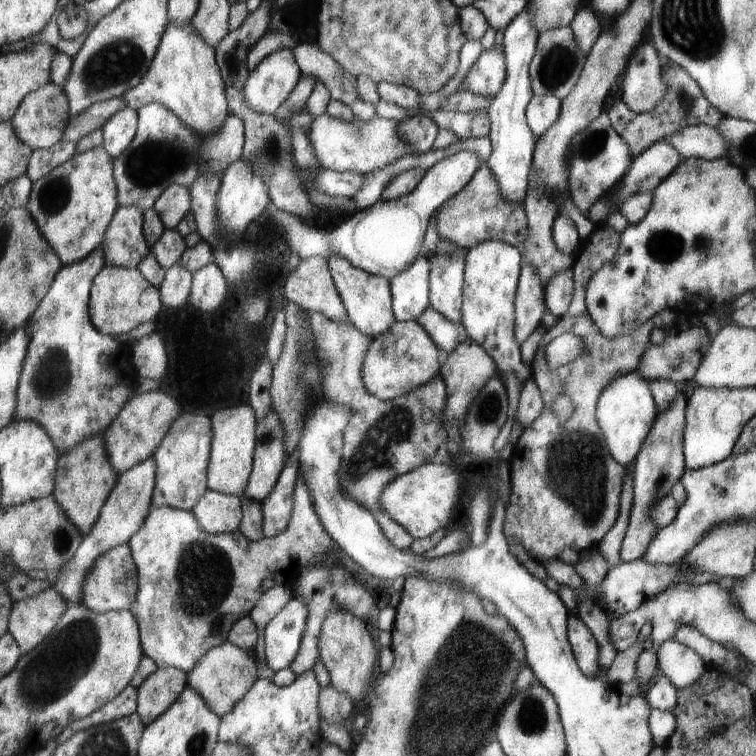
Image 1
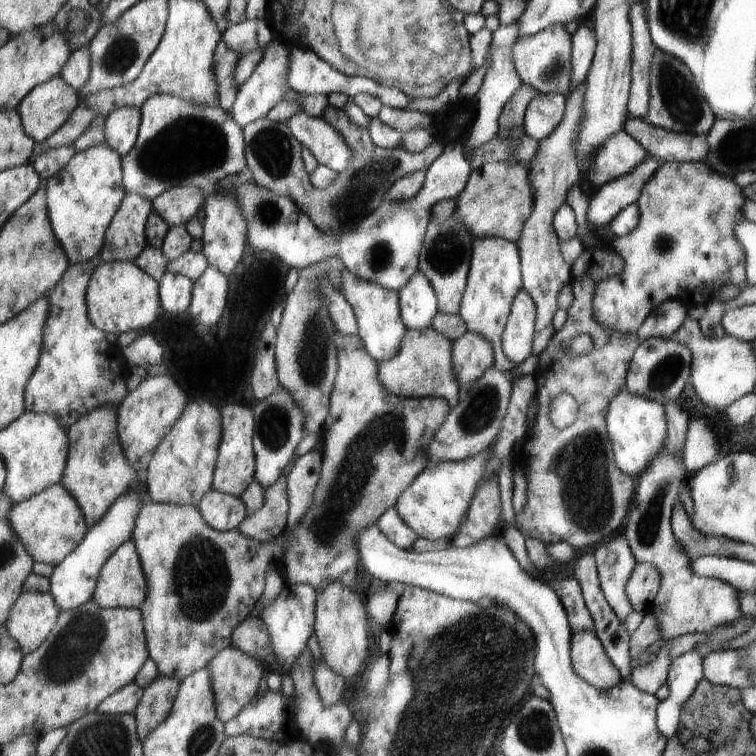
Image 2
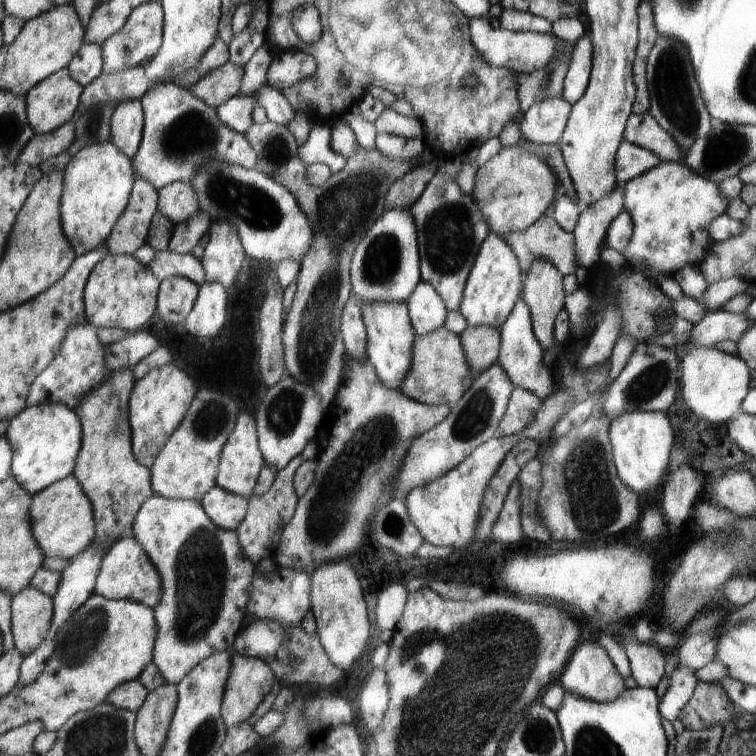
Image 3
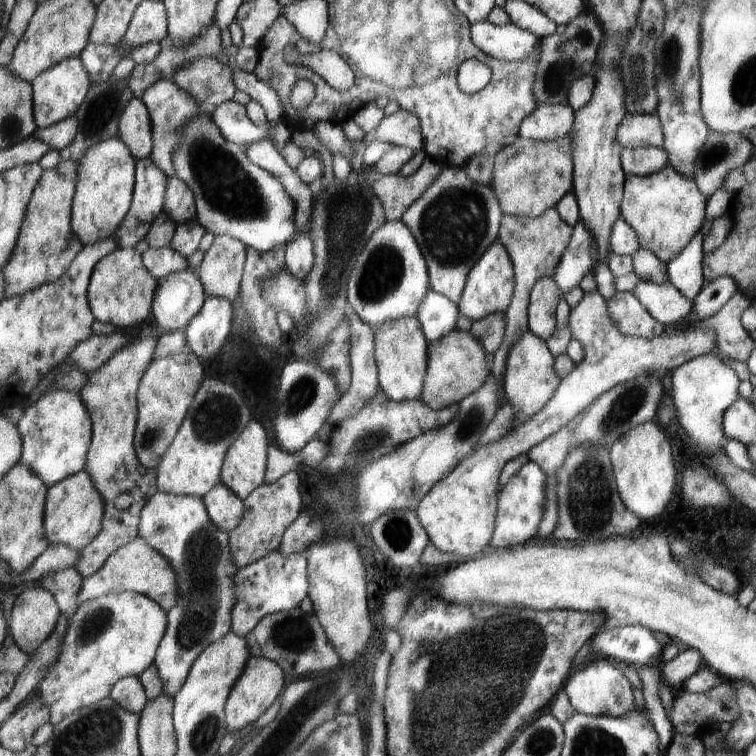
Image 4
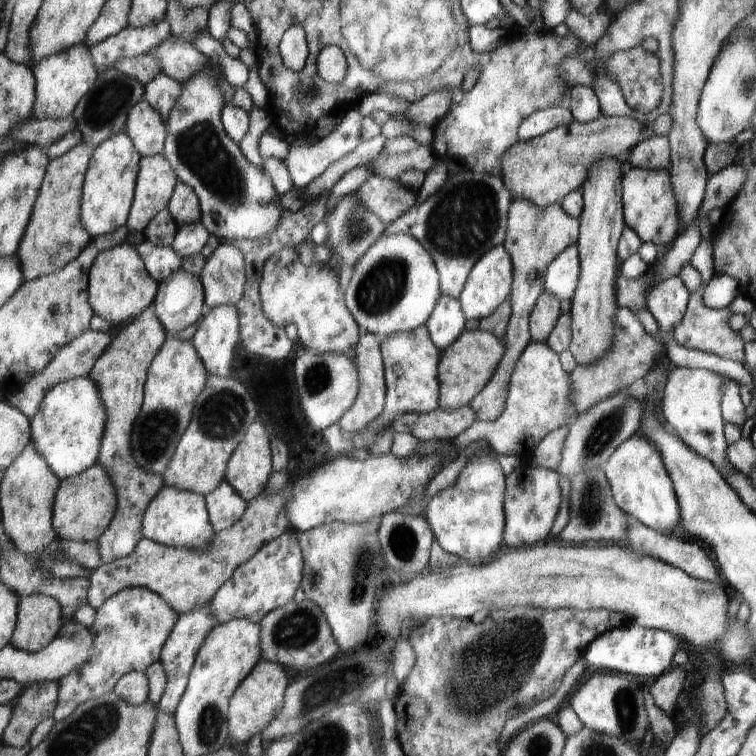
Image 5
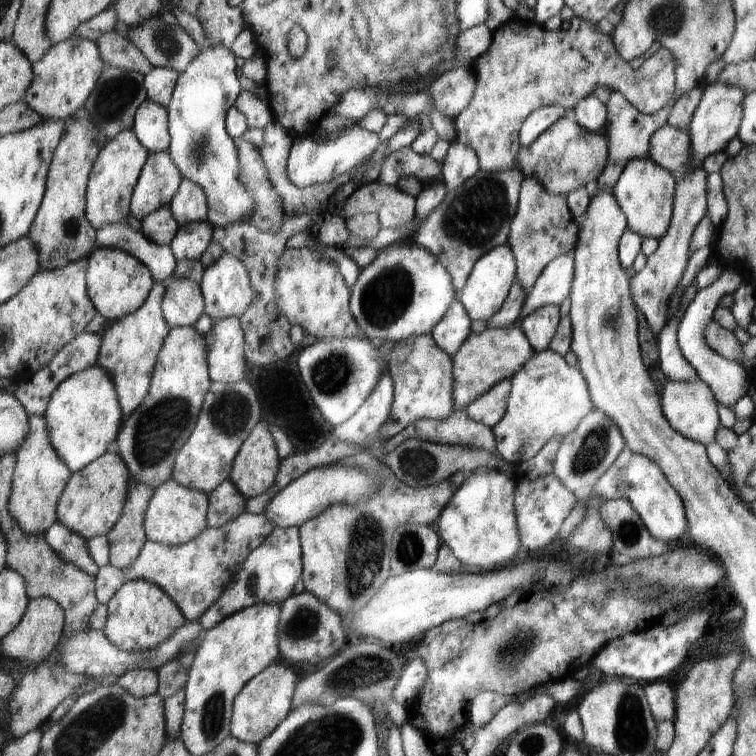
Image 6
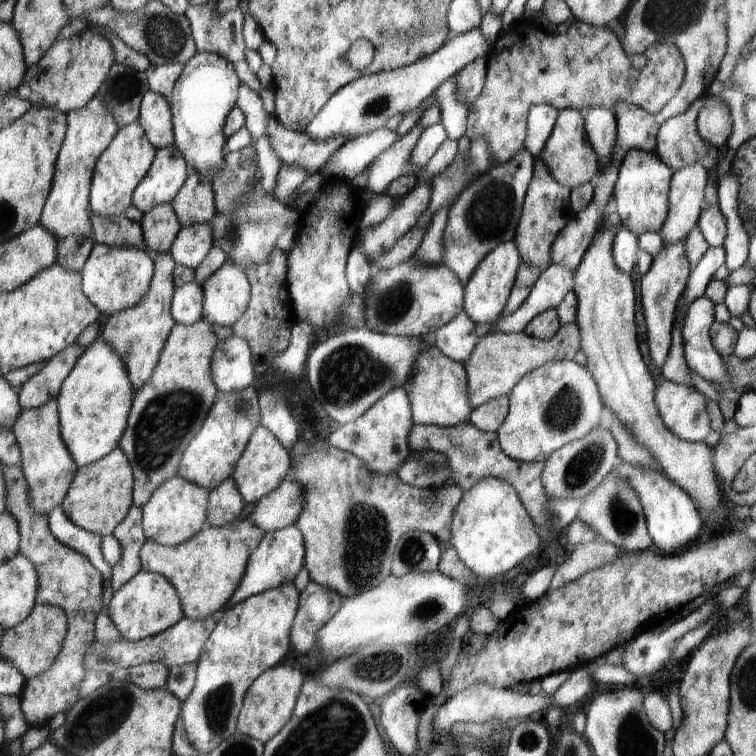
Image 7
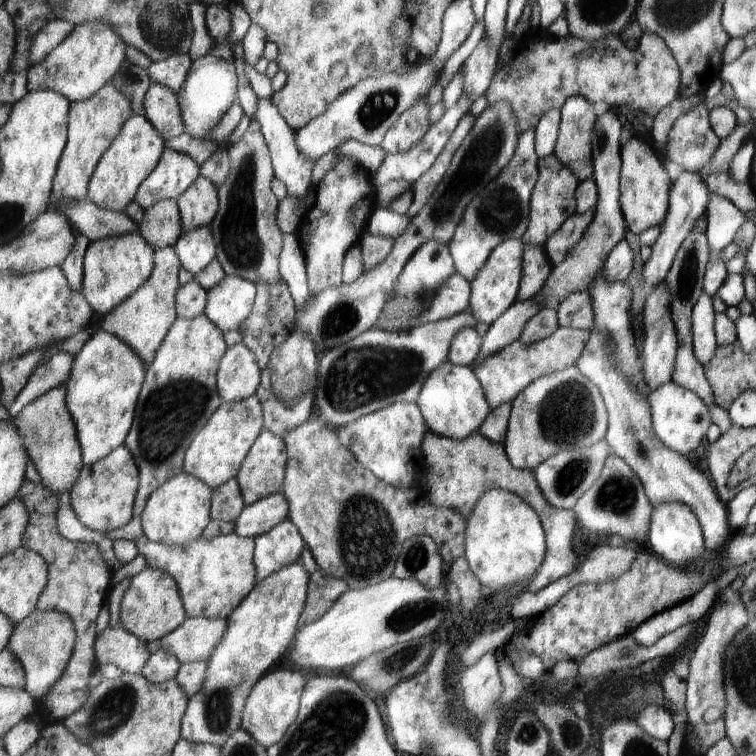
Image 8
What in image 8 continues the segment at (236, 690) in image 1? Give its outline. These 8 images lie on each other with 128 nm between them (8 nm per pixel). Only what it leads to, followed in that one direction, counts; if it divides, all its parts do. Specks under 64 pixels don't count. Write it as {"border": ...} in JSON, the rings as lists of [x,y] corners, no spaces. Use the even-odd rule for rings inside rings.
{"border":[[[274,668],[254,686],[246,702],[246,709],[242,714],[242,727],[254,735],[262,746],[269,749],[279,744],[285,738],[287,730],[291,728],[299,716],[300,705],[306,682],[301,672]]]}

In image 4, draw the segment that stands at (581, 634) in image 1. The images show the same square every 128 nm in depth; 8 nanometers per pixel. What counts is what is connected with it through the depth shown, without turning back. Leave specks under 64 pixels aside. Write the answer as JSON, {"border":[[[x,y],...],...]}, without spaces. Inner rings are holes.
{"border":[[[605,658],[593,662],[591,660],[589,664],[572,669],[564,688],[575,712],[581,712],[587,716],[621,718],[621,716],[629,714],[638,703],[633,698],[633,687],[625,680],[625,676],[615,668],[613,662]]]}

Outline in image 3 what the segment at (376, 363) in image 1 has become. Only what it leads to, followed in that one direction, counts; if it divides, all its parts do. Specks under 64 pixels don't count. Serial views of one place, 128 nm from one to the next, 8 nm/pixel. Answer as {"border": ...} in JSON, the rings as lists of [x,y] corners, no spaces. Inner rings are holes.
{"border":[[[439,328],[431,334],[418,335],[413,346],[413,366],[401,384],[401,392],[413,400],[439,406],[448,404],[454,407],[471,388],[477,373],[469,366],[463,350],[462,338],[447,328]]]}

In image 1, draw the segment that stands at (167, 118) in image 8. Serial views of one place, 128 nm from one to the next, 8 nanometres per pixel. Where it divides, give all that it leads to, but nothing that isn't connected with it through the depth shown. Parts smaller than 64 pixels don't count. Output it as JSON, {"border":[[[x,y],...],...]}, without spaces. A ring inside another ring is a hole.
{"border":[[[127,107],[110,118],[103,126],[103,147],[114,158],[121,156],[137,136],[139,117],[134,108]]]}

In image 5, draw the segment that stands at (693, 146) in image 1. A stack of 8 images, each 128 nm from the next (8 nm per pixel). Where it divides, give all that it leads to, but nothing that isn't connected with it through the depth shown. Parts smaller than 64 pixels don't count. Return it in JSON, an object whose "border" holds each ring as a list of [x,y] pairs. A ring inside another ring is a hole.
{"border":[[[601,114],[587,124],[571,122],[571,126],[556,128],[539,138],[519,141],[503,155],[503,182],[511,190],[513,200],[531,200],[539,208],[561,203],[572,191],[579,190],[587,170],[601,158],[620,158],[638,142],[651,136],[667,134],[671,118],[659,115],[651,124],[641,124],[631,118],[603,117]]]}

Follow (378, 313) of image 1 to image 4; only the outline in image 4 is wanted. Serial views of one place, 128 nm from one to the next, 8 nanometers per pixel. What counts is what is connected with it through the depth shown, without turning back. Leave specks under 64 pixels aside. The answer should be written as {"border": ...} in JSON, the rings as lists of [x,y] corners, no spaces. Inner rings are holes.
{"border":[[[409,316],[401,320],[391,320],[373,326],[373,330],[380,386],[395,402],[419,399],[423,391],[423,380],[427,376],[427,364],[429,364],[429,354],[427,354],[429,340],[423,332],[419,319],[417,316]]]}

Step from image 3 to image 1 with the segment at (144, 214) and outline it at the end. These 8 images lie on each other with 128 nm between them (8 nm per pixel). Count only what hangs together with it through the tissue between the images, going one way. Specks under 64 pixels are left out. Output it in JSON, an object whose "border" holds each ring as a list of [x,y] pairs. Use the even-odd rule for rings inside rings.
{"border":[[[137,206],[118,208],[100,249],[106,266],[138,268],[152,252],[143,228],[144,212]]]}

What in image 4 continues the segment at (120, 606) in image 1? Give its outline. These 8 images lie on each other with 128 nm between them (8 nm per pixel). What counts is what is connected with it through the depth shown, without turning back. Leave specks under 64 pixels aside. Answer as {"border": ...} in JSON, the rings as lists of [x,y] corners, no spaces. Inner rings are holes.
{"border":[[[137,537],[130,544],[121,546],[121,549],[111,554],[99,572],[84,578],[78,601],[87,602],[111,593],[129,591],[143,594],[158,602],[163,610],[169,611],[177,605],[179,597],[179,576],[171,564],[165,556],[161,556],[161,552],[149,546],[143,538]]]}

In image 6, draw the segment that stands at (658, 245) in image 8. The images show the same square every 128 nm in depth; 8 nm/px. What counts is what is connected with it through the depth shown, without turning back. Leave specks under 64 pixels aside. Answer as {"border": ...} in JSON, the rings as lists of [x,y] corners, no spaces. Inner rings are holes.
{"border":[[[715,80],[713,83],[705,85],[703,94],[701,94],[695,112],[686,128],[691,146],[691,156],[693,156],[692,162],[687,164],[689,170],[695,170],[702,166],[707,155],[723,151],[727,142],[736,136],[741,122],[743,96],[745,96],[743,90],[739,90],[737,86],[727,86],[725,82]]]}

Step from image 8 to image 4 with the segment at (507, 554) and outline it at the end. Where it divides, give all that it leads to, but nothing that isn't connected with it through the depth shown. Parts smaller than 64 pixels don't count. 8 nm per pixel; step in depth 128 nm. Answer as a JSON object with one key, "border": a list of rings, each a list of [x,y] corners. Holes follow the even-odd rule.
{"border":[[[598,290],[583,293],[577,305],[571,308],[570,327],[571,338],[583,346],[583,360],[576,362],[573,370],[562,380],[554,398],[547,402],[537,416],[525,420],[501,440],[475,449],[451,474],[438,482],[417,506],[421,526],[427,530],[431,542],[439,550],[469,559],[480,556],[481,550],[490,544],[495,532],[500,499],[497,492],[505,465],[559,432],[601,394],[617,384],[653,370],[664,370],[668,374],[673,368],[697,356],[711,353],[715,348],[713,332],[701,328],[650,339],[621,336],[611,324],[611,318],[607,318],[605,301]]]}

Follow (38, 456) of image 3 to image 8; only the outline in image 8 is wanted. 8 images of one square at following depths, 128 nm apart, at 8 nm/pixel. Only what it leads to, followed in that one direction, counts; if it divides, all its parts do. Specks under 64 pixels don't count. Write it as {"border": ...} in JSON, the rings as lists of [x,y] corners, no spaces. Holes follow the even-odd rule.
{"border":[[[103,328],[92,335],[91,340],[76,356],[67,384],[67,408],[75,421],[75,430],[77,430],[85,465],[94,465],[111,454],[114,449],[125,445],[133,427],[137,402],[147,378],[148,368],[143,358],[131,346],[127,346],[121,338],[117,338]]]}

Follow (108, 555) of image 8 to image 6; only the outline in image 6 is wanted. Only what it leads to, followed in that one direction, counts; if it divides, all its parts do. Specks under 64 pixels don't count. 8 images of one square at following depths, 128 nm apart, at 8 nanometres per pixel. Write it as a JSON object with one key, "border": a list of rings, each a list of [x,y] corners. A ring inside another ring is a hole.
{"border":[[[59,521],[55,522],[44,535],[49,546],[61,556],[61,560],[75,564],[77,568],[81,568],[83,572],[87,572],[91,576],[96,576],[99,572],[99,565],[89,554],[88,540],[85,540],[83,536],[71,532]]]}

